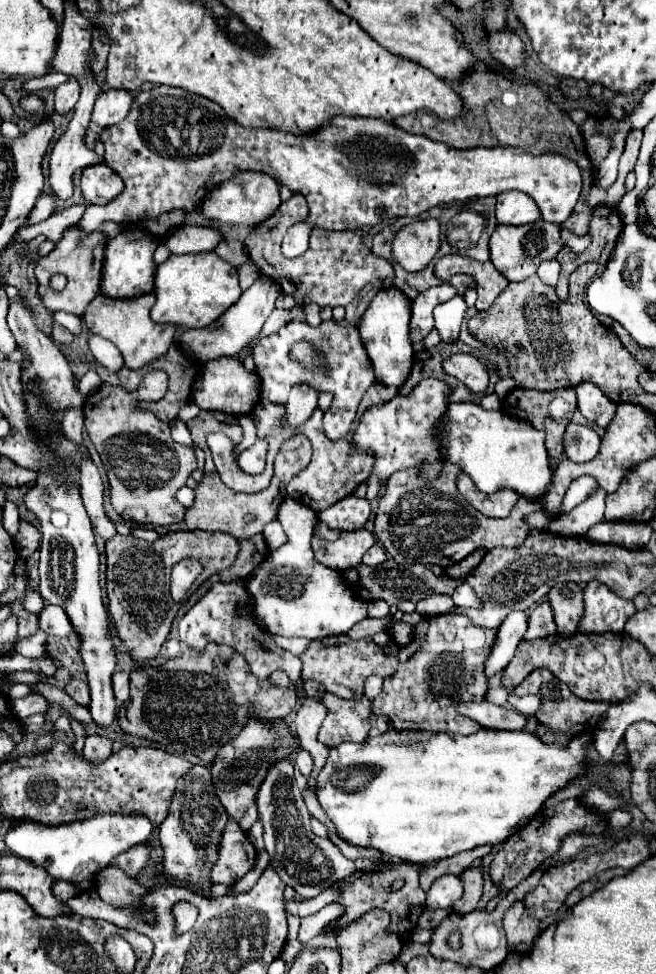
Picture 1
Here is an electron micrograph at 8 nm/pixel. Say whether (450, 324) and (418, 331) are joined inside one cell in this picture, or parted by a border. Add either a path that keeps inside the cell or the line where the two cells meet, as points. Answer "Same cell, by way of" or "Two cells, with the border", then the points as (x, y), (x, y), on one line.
Two cells, with the border (435, 327), (434, 310), (444, 302), (451, 300), (457, 293)

